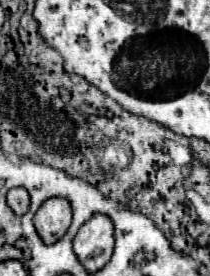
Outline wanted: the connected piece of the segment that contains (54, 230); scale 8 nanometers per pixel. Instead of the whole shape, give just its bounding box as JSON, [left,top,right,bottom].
[33,198,73,244]

